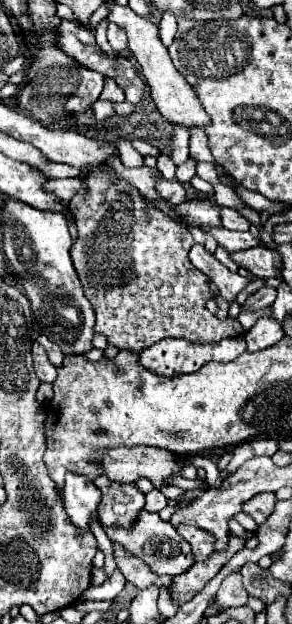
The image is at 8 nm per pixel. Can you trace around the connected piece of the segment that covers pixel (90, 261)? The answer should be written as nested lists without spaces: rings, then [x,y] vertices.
[[[112,168],[92,170],[86,178],[86,184],[90,192],[86,196],[76,196],[70,202],[70,210],[78,226],[78,238],[72,244],[70,252],[78,278],[84,286],[84,294],[92,302],[92,308],[96,312],[94,332],[104,334],[106,340],[116,348],[130,352],[142,352],[162,338],[204,340],[204,344],[208,344],[220,342],[224,338],[244,336],[238,320],[218,320],[206,310],[206,306],[200,318],[200,288],[184,290],[184,282],[200,282],[200,270],[196,270],[188,262],[188,252],[194,246],[194,238],[186,226],[144,204],[140,192],[128,182],[118,180]]]

